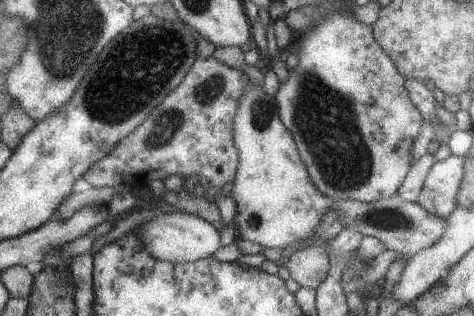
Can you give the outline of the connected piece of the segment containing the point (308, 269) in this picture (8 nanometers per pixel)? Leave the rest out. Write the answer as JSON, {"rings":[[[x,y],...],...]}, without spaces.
{"rings":[[[306,246],[296,249],[286,259],[286,269],[290,279],[302,288],[315,290],[326,278],[329,261],[322,247]]]}

